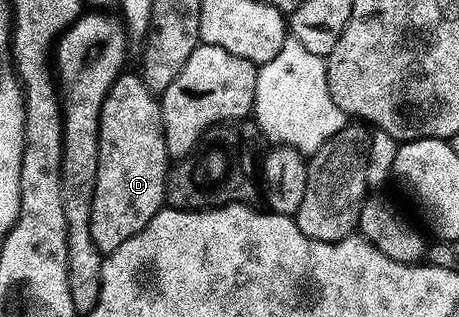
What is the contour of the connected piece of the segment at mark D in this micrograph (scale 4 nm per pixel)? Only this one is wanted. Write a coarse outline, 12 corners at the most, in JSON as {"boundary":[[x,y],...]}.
{"boundary":[[121,73],[100,110],[90,233],[102,253],[166,203],[159,98]]}

